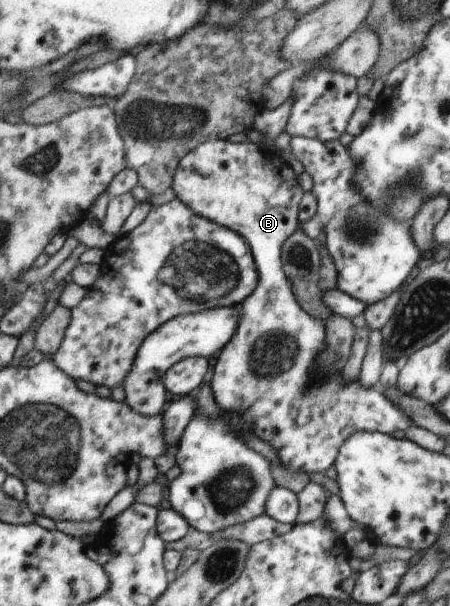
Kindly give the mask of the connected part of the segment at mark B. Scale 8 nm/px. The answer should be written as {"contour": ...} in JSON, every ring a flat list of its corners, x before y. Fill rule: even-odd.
{"contour":[[213,139,200,143,200,145,197,145,186,155,186,157,183,157,182,161,179,162,178,169,175,169,171,187,176,194,176,198,186,204,194,213,205,217,218,225,232,229,232,231,241,235,244,238,244,241,249,245,249,251,254,258,256,269,258,269,258,283,256,289,254,289,254,293,252,293,248,299,245,299,238,305,237,310,240,311,240,313,238,313,238,315,240,315,238,327,234,329,234,335,230,337,230,341,222,347,215,365,214,375,212,375,212,379,210,380,215,401,222,411,228,411,228,409,230,409,230,411,232,411,232,409,234,409,234,411,240,411,242,417,244,417,246,421,250,421,248,425,252,425,250,432,274,447,274,450,279,456,281,465,286,467,286,469,309,474,318,471,323,473,328,469,328,467,336,461,342,443,344,443,352,433,358,433,358,431,371,431,391,434,394,433,394,431,406,431,408,427,414,426,414,421,410,421,410,417,406,417,406,413,400,413,400,411,398,411,398,406,394,405,394,402,390,401,390,399,386,399,380,388,364,389,364,387,360,385,359,379,352,381,352,383,344,383,343,371,336,373,336,375,326,377,326,379,324,379,322,383,318,383,316,387,310,387,310,381,312,381,312,379,310,379,310,369,314,367,316,357,320,357,320,353,322,353,324,347,326,347,325,321,320,321,318,317,312,317,310,313,306,313,306,310,302,309,302,306,296,301,295,294,292,293,288,278,282,269,281,258,282,245,285,244,286,239,288,239,294,231,300,229,298,211,300,211,300,201,302,201,302,197,304,197,304,192,298,182,298,172,299,168,295,164,288,163,272,149,268,149,263,145,259,146,248,139,240,143]]}

